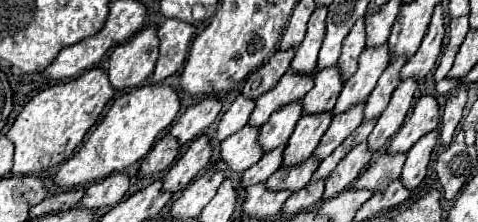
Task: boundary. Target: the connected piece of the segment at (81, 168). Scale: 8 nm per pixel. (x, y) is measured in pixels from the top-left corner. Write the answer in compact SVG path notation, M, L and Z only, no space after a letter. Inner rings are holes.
M141 85L133 91L115 99L105 119L97 125L97 129L89 135L89 139L77 149L77 153L67 159L55 175L55 183L59 187L85 187L93 181L99 181L111 173L123 171L141 157L145 157L155 141L155 137L165 131L177 111L179 111L179 93L173 87L165 85Z

